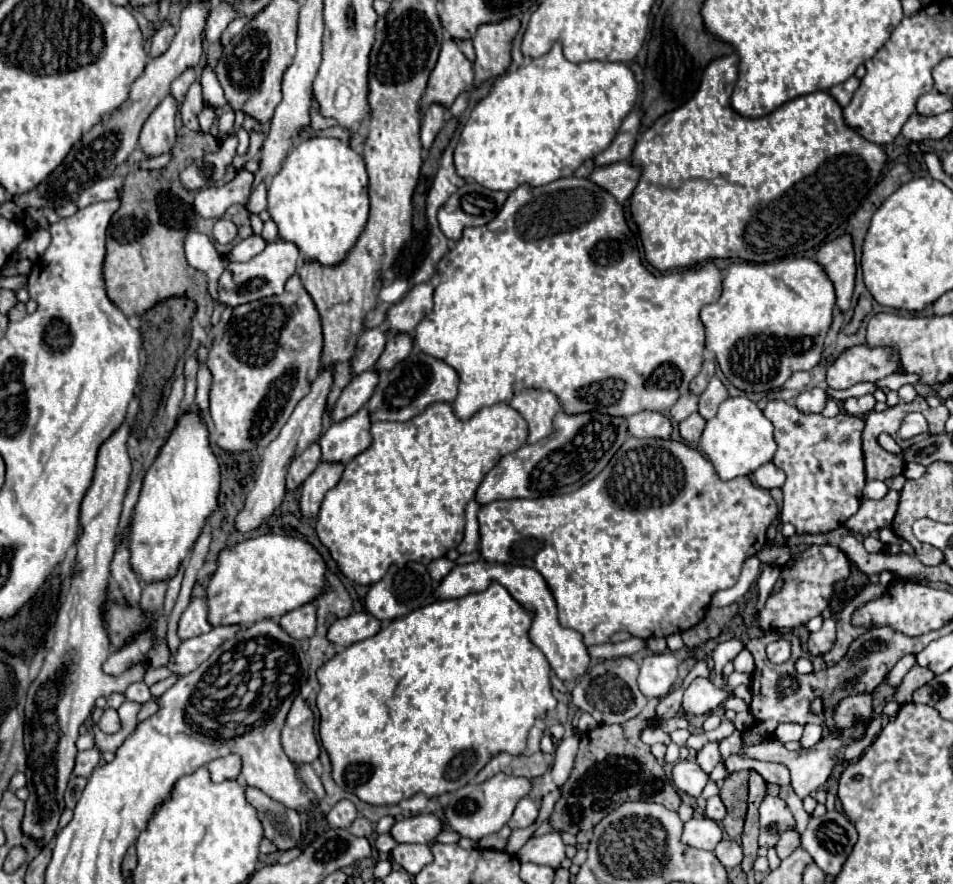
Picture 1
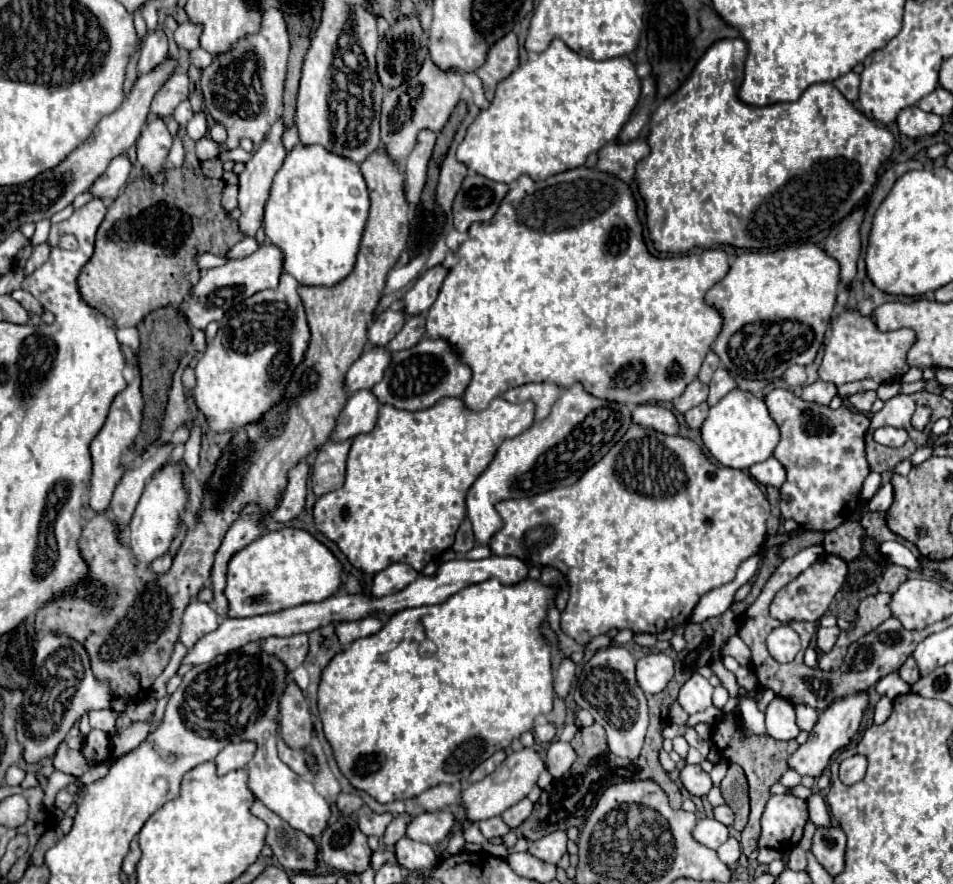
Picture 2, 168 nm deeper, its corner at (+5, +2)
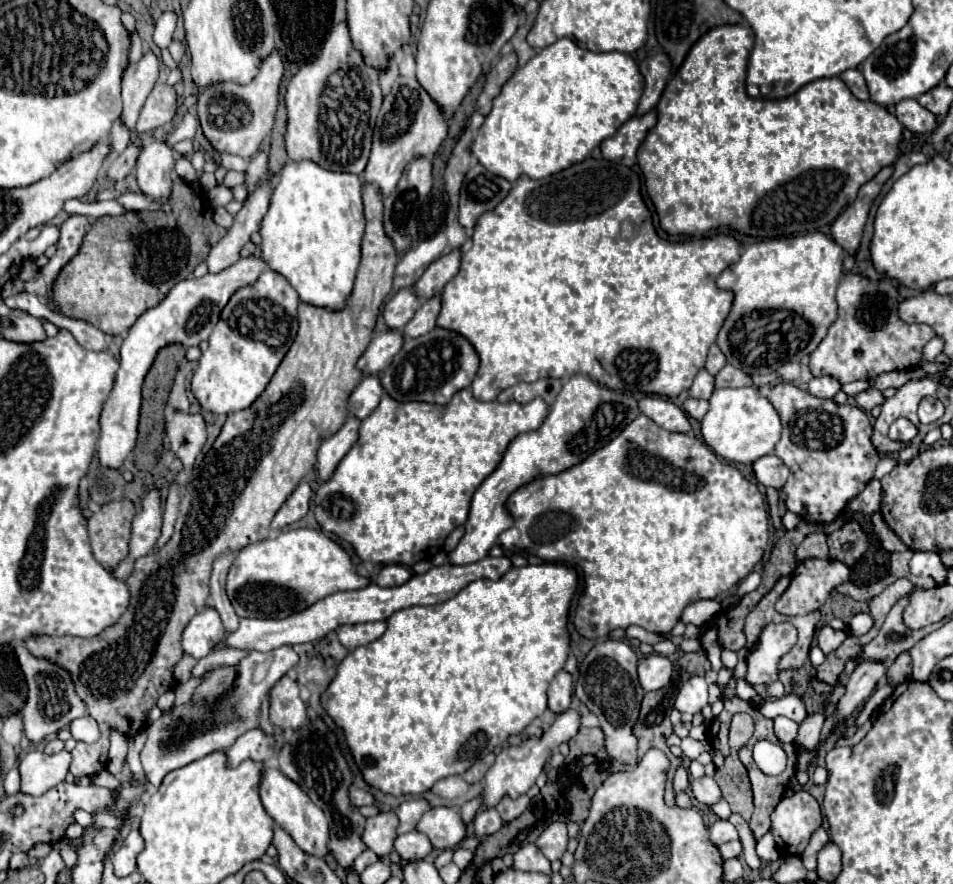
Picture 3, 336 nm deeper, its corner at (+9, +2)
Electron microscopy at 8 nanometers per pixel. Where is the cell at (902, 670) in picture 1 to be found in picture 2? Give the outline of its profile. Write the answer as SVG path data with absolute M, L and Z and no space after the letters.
M892 671L892 673L888 673L886 677L882 677L882 679L876 683L876 691L878 691L880 695L886 695L886 697L890 697L890 699L896 699L898 695L910 693L910 685L900 679L898 671Z

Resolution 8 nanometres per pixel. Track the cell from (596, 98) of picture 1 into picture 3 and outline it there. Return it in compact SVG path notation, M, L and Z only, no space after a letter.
M558 39L556 43L544 47L508 79L508 83L502 87L502 93L494 99L490 115L478 129L470 151L488 171L508 181L516 181L520 175L544 179L556 171L562 171L564 167L584 161L596 145L612 137L622 123L634 117L642 91L644 77L630 55L620 51L594 53L578 47L572 39Z

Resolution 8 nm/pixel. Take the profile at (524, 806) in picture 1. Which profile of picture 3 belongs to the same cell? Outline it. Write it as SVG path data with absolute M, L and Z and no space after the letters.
M520 795L518 799L504 797L504 799L502 799L502 801L496 805L496 809L498 809L498 813L500 813L502 821L504 821L504 823L508 823L508 821L512 821L512 819L520 817L520 815L526 811L528 803L530 803L528 795Z

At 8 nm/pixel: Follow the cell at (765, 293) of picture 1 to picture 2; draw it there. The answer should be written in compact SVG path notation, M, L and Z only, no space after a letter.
M816 245L758 252L748 250L739 254L726 277L706 293L706 303L718 309L722 317L722 331L712 345L712 351L716 351L722 365L730 373L744 379L776 379L782 377L792 363L810 365L830 323L840 281L838 273L838 263Z

